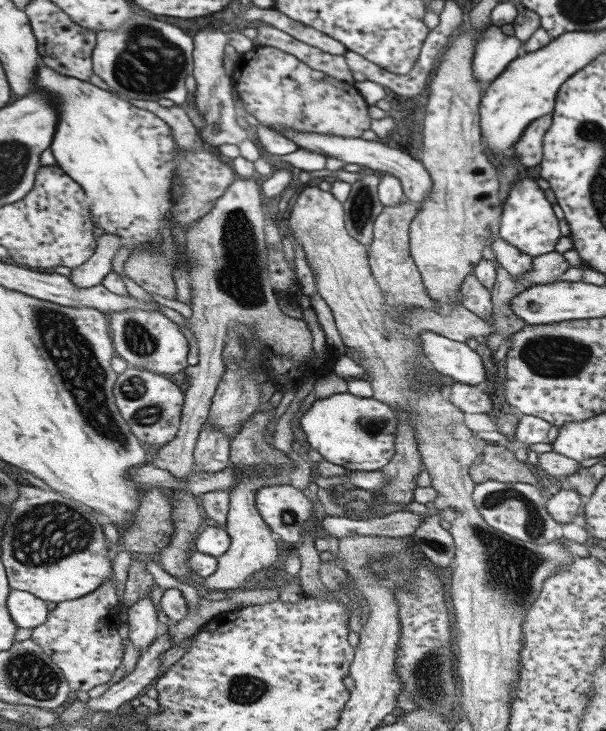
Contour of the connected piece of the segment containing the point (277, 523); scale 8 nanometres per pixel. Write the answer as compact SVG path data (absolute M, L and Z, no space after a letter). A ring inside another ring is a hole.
M289 484L261 487L255 493L255 508L280 542L296 542L301 526L314 506Z

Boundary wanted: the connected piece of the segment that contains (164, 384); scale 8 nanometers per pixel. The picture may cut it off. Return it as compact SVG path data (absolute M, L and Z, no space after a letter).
M128 366L117 378L115 396L117 396L117 404L125 420L130 424L131 430L143 442L157 449L177 437L182 423L186 393L183 394L183 390L175 382L171 382L166 375Z

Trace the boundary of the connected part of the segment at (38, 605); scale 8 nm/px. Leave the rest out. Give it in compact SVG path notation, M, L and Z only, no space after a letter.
M12 589L8 604L11 618L19 628L34 629L49 620L47 601L31 592Z

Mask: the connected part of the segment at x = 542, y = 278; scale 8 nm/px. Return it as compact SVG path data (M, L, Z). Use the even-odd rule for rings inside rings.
M547 252L547 255L532 258L531 268L523 281L529 285L542 285L555 281L555 278L568 268L568 262L559 252Z

